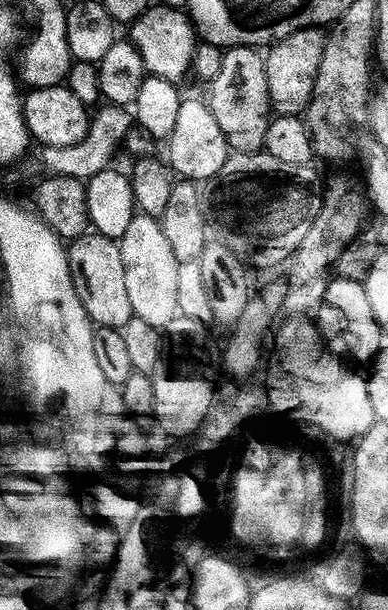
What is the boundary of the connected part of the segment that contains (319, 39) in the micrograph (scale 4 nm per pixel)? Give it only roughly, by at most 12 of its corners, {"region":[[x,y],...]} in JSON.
{"region":[[301,28],[265,53],[270,107],[305,113],[327,33]]}

